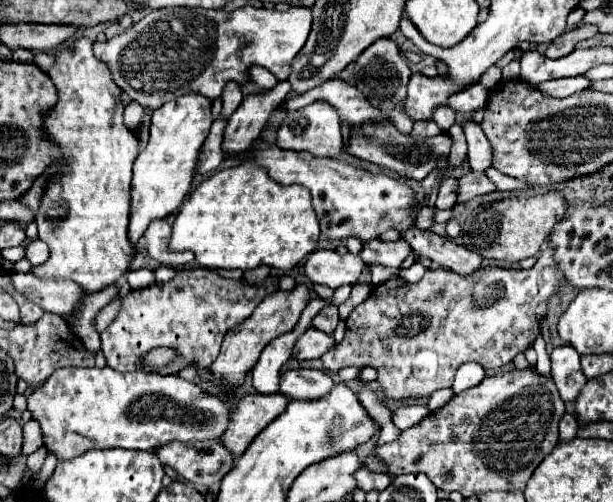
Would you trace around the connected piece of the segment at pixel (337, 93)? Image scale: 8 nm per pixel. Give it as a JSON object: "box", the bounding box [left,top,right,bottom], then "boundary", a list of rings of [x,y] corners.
{"box":[283,79,385,127],"boundary":[[[329,79],[317,89],[311,89],[307,93],[303,93],[303,95],[295,95],[293,99],[287,99],[283,105],[289,111],[295,111],[295,109],[301,109],[301,107],[305,107],[305,105],[309,105],[313,101],[327,101],[337,109],[339,117],[343,117],[351,127],[355,127],[363,119],[385,117],[379,109],[371,107],[367,103],[367,99],[363,95],[359,95],[359,93],[361,91],[357,91],[357,87],[353,87],[353,85],[345,83],[345,81]]]}

